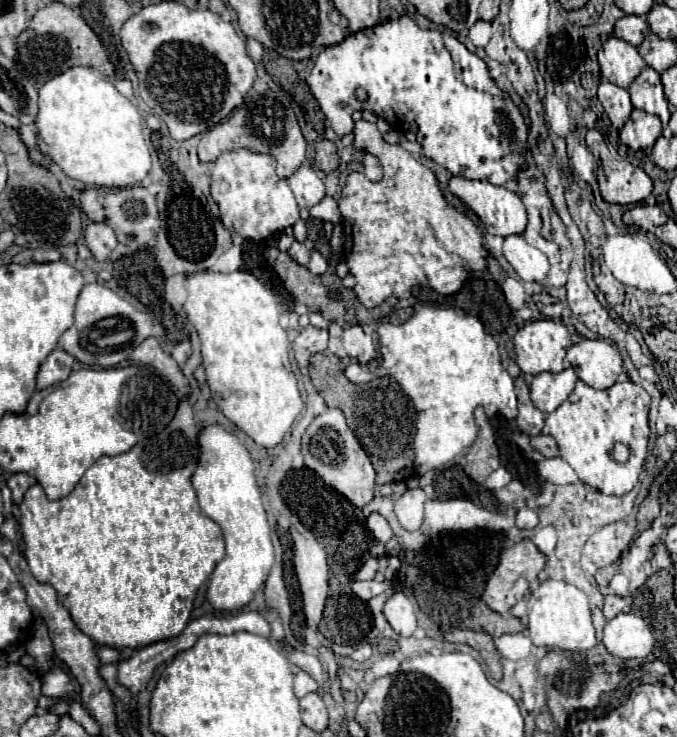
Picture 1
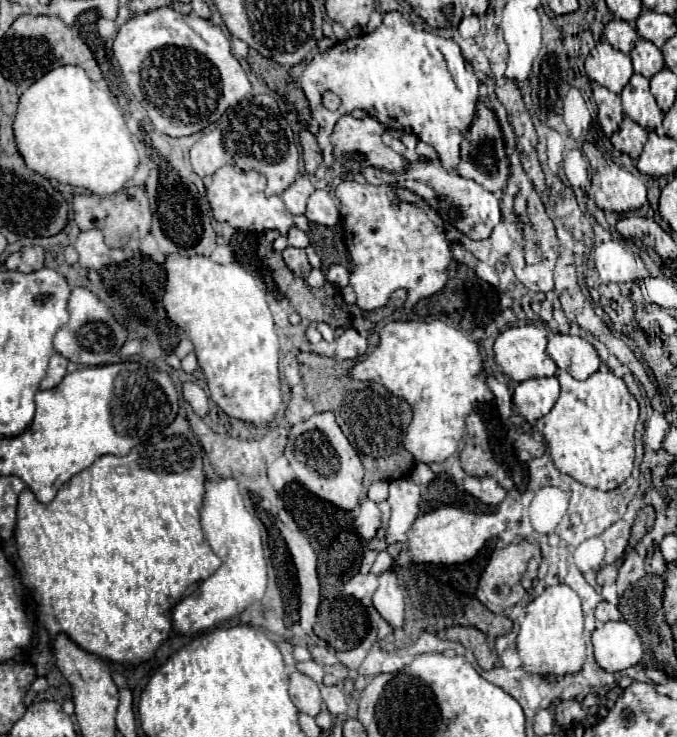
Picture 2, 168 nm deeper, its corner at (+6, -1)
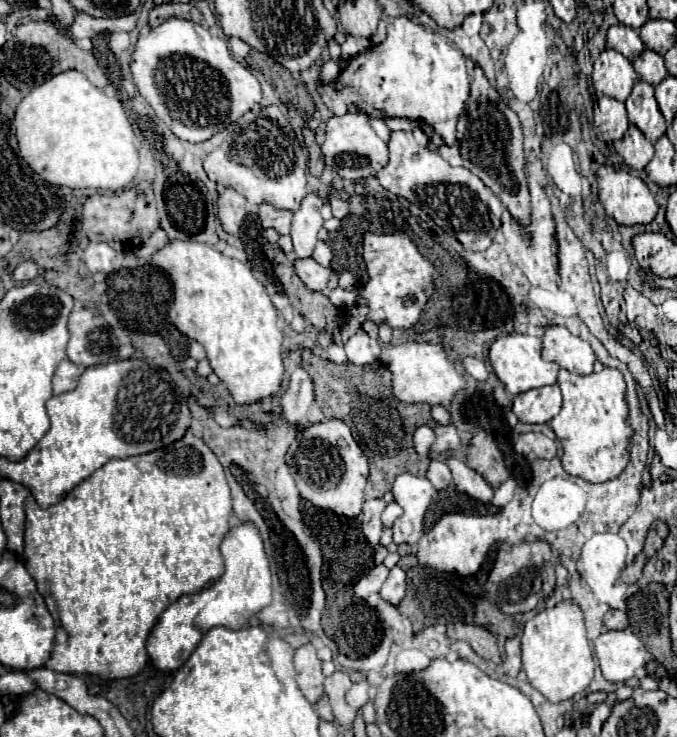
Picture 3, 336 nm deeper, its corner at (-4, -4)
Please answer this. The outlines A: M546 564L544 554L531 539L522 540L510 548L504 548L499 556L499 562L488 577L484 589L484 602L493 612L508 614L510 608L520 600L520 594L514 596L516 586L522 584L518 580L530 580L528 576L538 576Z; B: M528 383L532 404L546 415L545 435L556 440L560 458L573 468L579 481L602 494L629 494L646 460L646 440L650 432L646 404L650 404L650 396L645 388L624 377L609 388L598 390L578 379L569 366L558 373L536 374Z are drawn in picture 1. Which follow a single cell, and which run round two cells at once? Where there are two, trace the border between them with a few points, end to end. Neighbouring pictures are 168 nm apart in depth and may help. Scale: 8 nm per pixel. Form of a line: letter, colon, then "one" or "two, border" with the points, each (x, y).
A: one
B: two, border (579, 379), (567, 397), (546, 415)

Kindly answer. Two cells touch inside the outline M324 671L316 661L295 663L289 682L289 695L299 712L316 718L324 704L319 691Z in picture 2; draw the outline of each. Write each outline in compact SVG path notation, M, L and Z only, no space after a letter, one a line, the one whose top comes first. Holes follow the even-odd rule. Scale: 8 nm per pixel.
M304 661L304 663L295 663L296 671L302 672L302 675L310 676L316 684L321 684L324 678L324 671L316 661Z
M292 669L290 676L289 695L299 712L313 718L319 715L324 706L319 684L295 669Z

